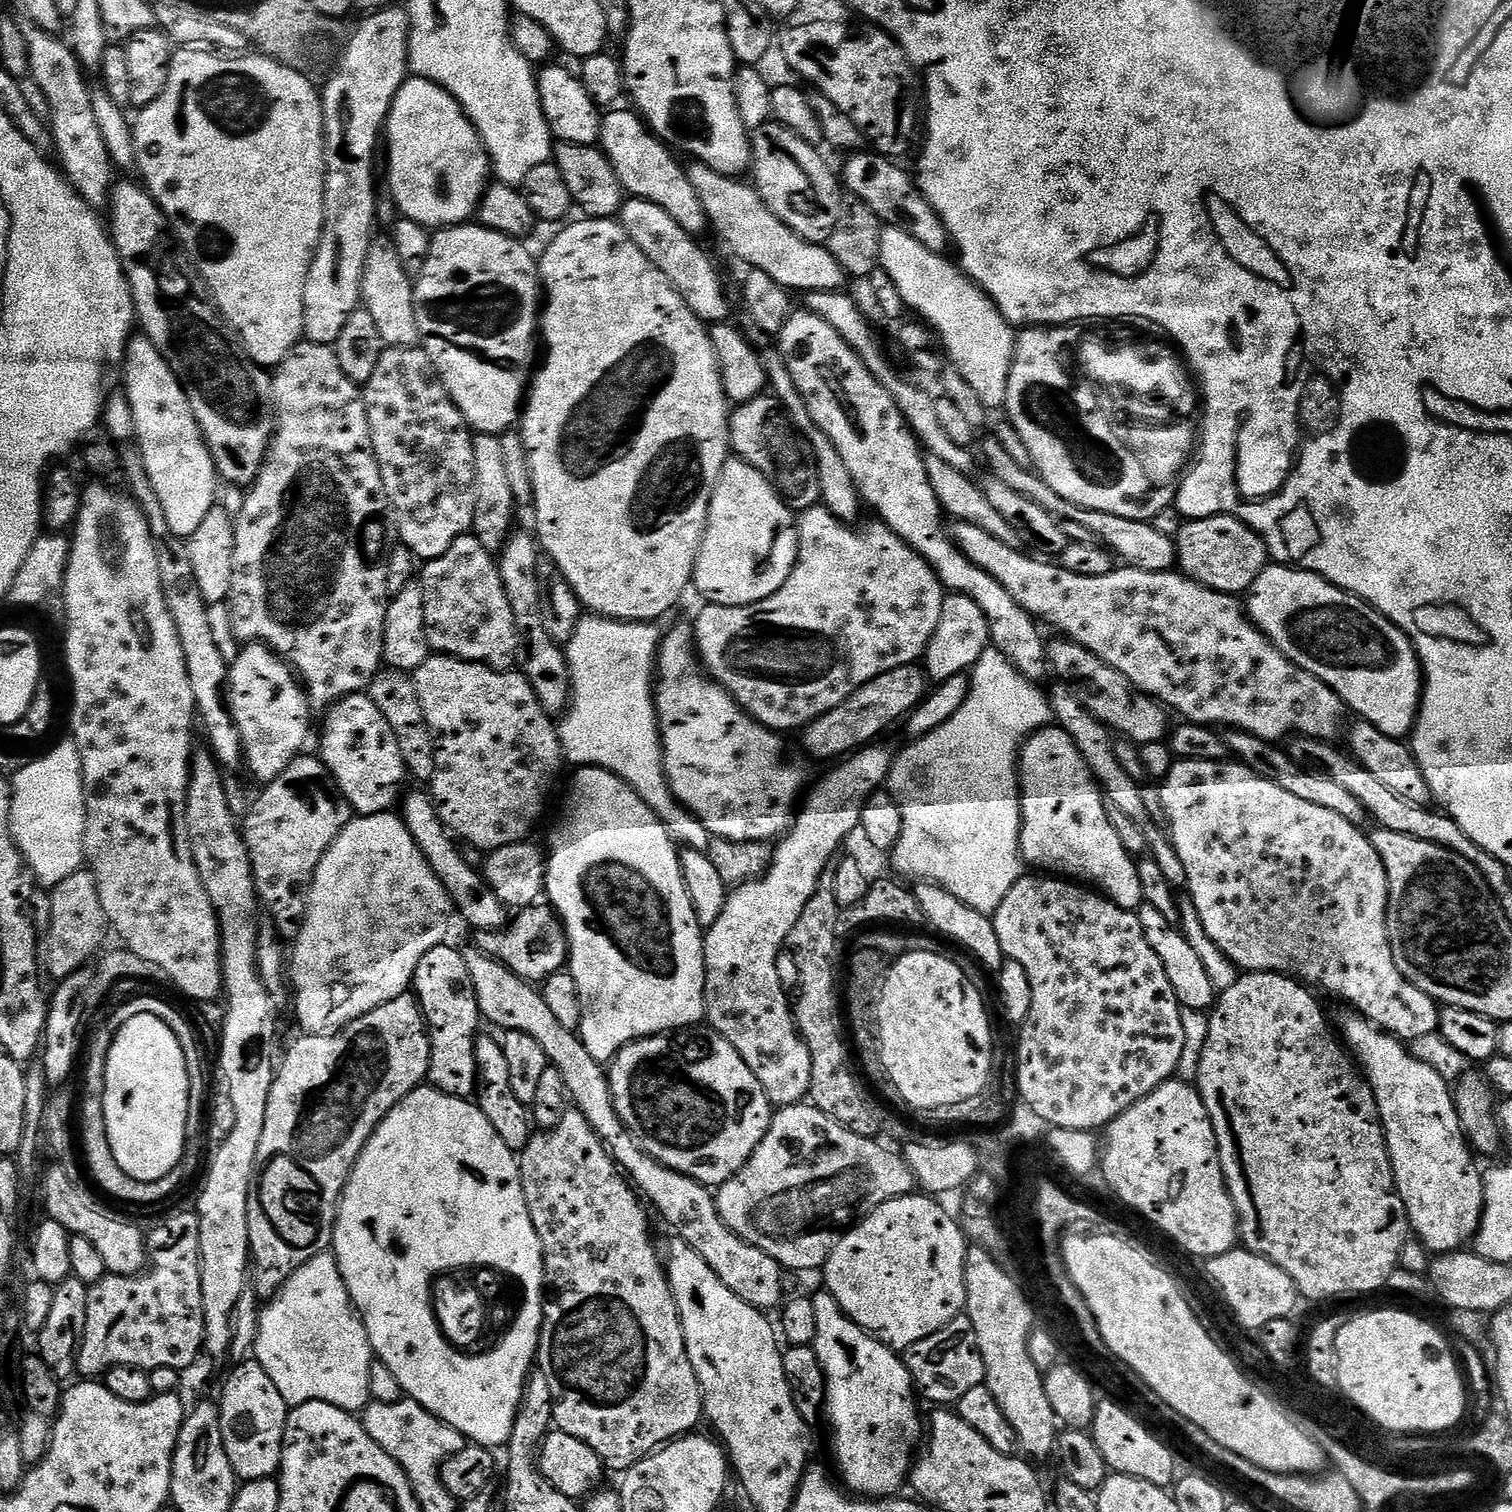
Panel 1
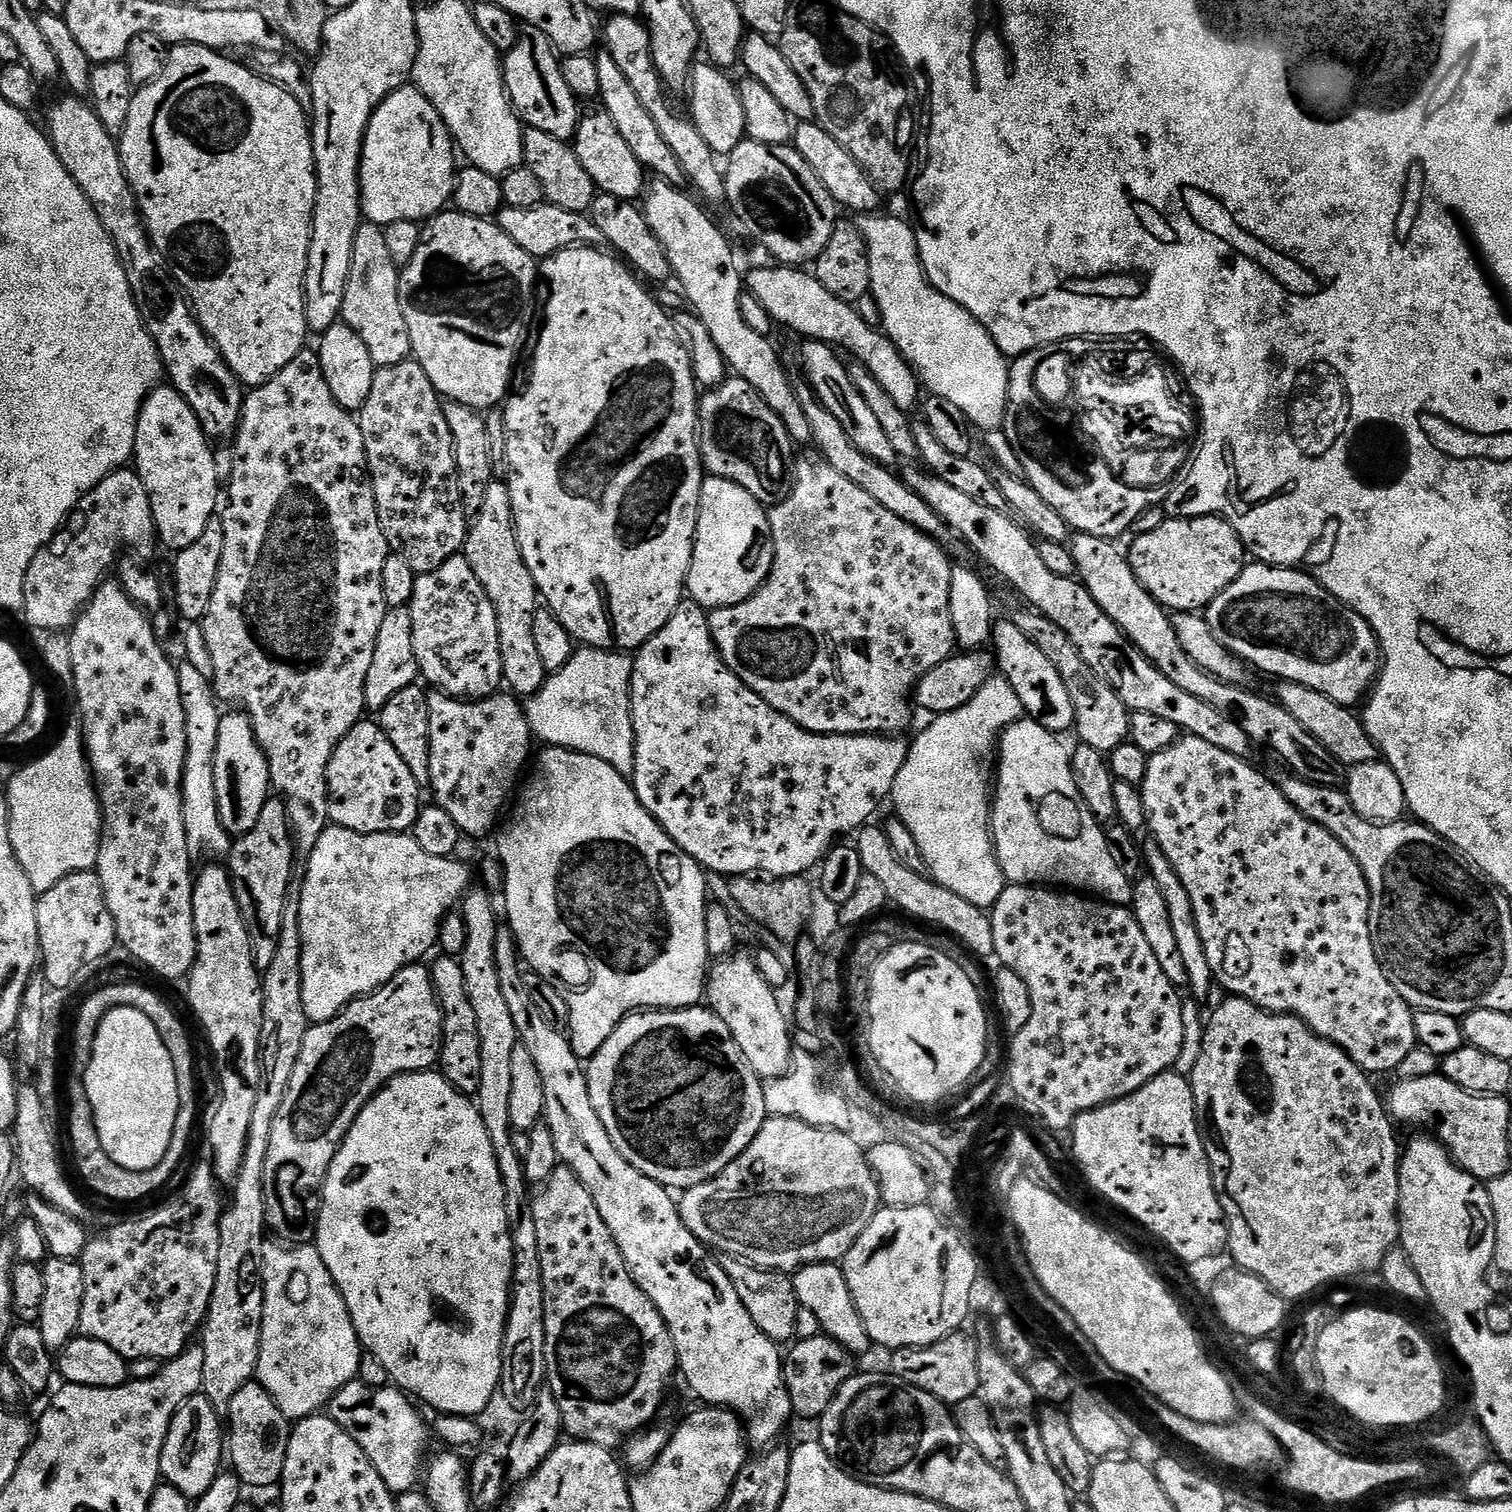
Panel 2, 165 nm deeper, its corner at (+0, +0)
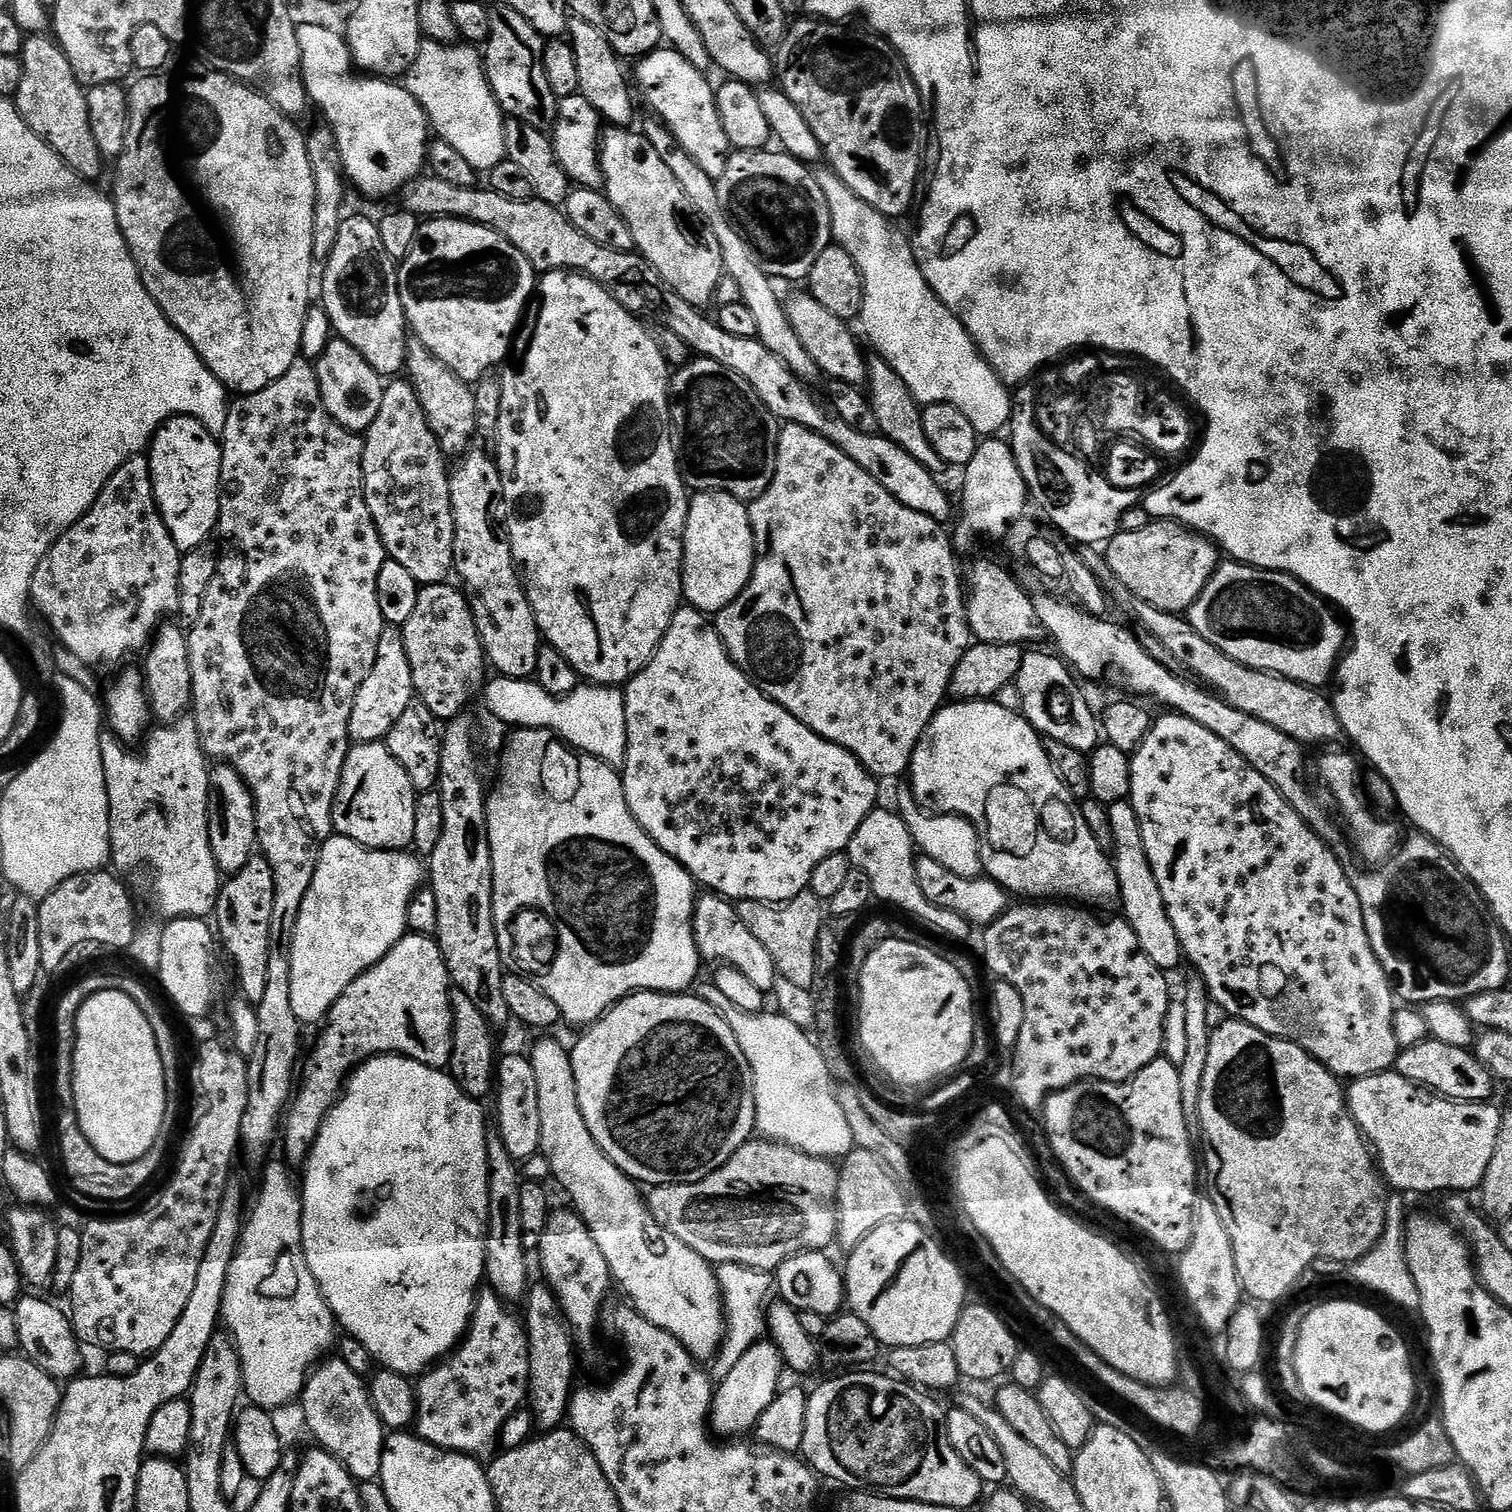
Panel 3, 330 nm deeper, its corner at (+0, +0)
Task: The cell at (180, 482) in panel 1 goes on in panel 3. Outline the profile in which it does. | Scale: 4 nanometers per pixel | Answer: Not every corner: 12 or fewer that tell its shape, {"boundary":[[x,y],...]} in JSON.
{"boundary":[[172,416],[146,455],[183,554],[220,522],[221,441]]}

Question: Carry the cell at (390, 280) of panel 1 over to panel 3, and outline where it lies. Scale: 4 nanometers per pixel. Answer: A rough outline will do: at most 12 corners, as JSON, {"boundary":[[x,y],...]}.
{"boundary":[[345,215],[323,268],[333,333],[399,377],[410,329],[377,221]]}

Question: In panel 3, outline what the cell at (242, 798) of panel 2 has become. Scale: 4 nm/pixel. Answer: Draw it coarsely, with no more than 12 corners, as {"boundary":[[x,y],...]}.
{"boundary":[[231,764],[208,774],[214,862],[232,876],[257,851],[252,792]]}

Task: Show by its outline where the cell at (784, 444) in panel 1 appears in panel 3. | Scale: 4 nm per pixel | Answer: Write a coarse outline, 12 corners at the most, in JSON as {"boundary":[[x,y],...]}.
{"boundary":[[671,373],[672,441],[693,493],[758,499],[782,424],[742,374]]}

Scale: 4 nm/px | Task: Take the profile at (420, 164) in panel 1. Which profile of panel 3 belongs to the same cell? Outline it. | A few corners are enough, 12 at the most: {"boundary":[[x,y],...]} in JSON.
{"boundary":[[296,29],[308,99],[364,196],[425,171],[407,87],[354,73],[347,39]]}

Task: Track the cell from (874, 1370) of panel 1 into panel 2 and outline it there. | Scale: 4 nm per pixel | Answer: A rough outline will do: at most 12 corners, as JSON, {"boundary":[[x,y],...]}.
{"boundary":[[839,1263],[792,1276],[796,1303],[846,1351],[870,1348]]}

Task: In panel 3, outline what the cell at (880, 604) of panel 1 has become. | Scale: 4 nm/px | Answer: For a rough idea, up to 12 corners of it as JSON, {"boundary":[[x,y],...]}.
{"boundary":[[785,423],[714,616],[905,775],[973,639],[945,525]]}

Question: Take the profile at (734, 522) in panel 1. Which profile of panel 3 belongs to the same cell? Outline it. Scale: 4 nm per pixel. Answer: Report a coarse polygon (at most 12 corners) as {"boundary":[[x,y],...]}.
{"boundary":[[698,492],[684,527],[683,599],[715,614],[756,565],[748,504]]}

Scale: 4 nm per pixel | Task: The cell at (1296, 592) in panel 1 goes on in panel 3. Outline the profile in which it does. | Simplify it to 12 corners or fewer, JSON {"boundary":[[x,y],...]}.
{"boundary":[[1221,563],[1186,618],[1239,664],[1317,690],[1346,651],[1329,601]]}

